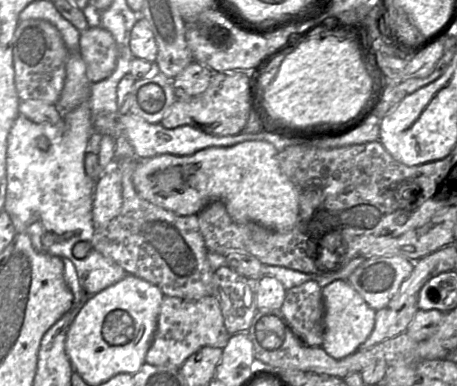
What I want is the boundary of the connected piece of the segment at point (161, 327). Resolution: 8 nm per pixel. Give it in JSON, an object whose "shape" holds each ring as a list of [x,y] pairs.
{"shape":[[[209,295],[197,301],[164,296],[157,319],[157,328],[147,351],[145,363],[180,368],[192,354],[203,347],[223,349],[230,337],[224,325],[220,305],[214,296]]]}

